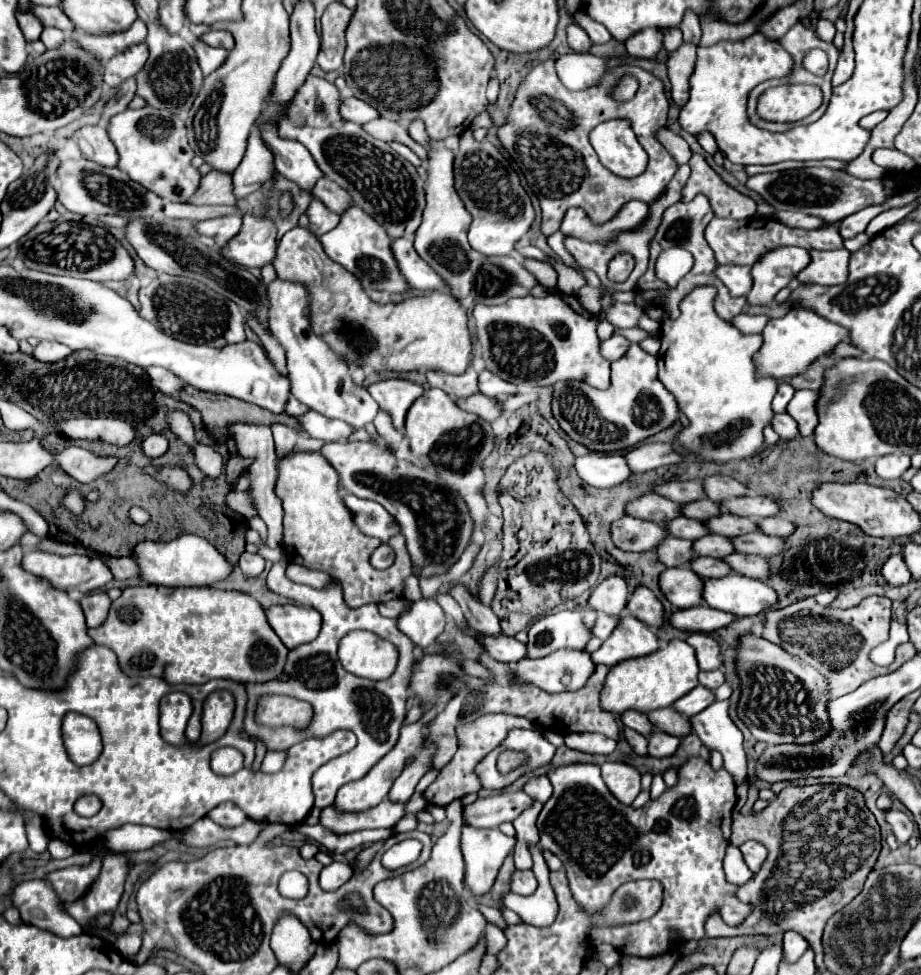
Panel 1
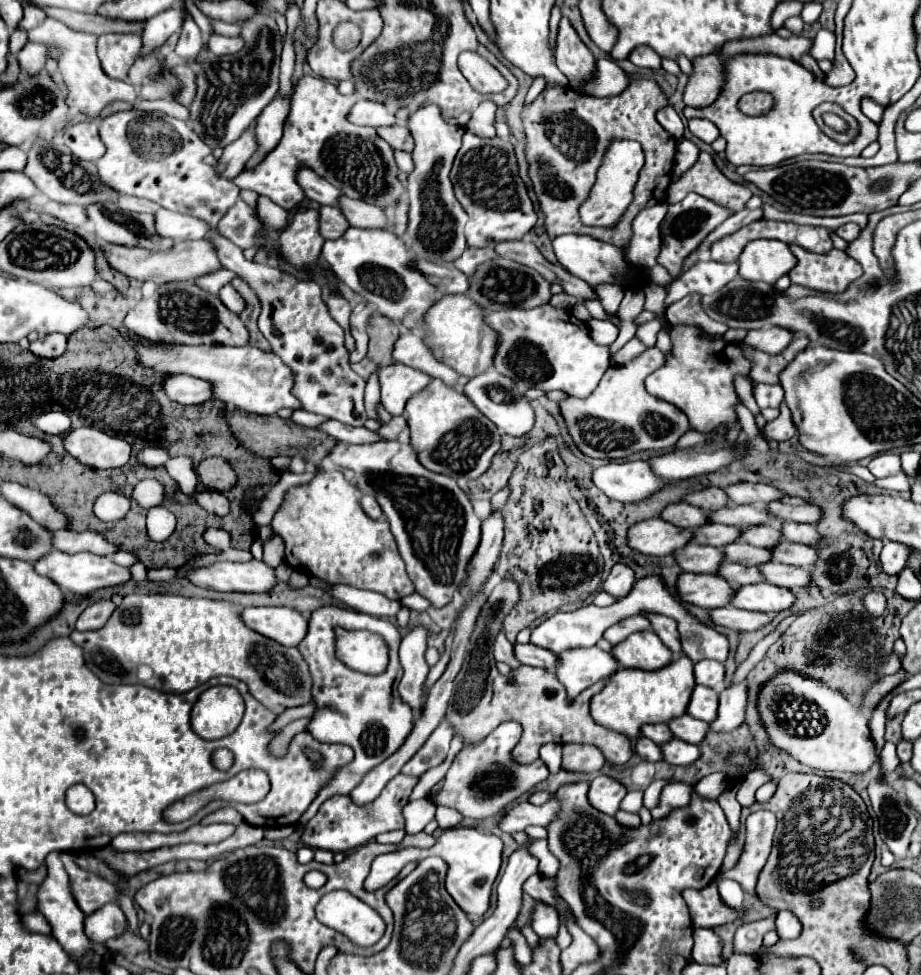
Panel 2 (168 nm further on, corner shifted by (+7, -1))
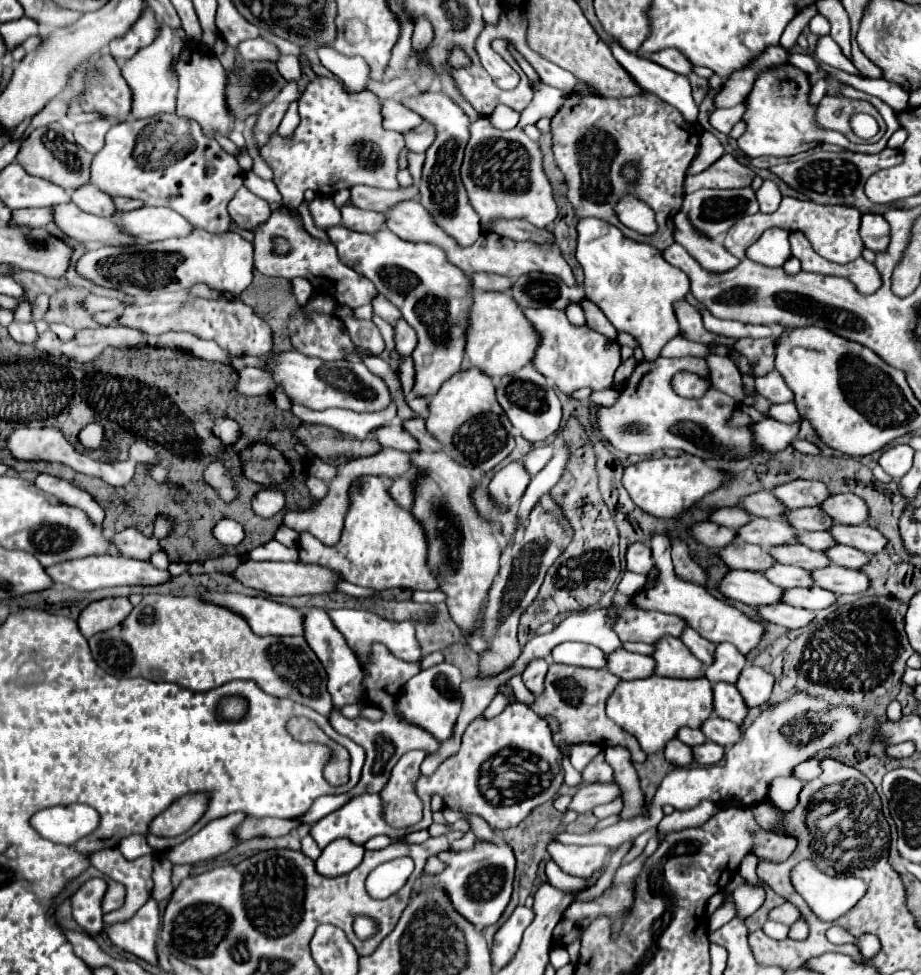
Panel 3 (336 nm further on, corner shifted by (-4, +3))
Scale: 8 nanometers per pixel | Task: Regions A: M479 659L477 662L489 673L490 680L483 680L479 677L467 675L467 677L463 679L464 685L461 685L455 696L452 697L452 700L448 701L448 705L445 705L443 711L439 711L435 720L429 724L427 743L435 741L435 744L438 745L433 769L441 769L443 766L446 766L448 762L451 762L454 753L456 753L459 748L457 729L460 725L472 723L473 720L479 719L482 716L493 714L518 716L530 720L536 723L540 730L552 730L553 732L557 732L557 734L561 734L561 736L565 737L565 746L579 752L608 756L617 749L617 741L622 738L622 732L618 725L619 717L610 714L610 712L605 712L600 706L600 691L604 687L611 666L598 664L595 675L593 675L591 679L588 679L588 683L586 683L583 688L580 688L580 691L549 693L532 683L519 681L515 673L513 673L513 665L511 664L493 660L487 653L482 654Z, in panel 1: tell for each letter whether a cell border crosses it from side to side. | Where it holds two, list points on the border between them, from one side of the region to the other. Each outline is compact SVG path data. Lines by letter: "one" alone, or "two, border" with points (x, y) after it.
A: two, border (564, 736), (573, 732), (599, 732), (616, 741)

